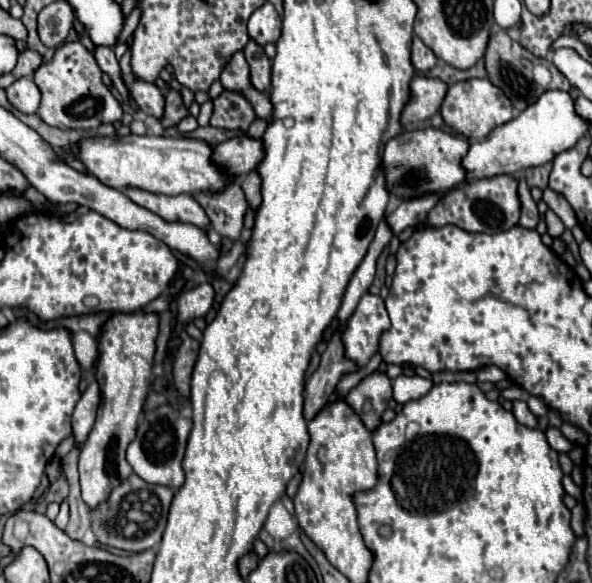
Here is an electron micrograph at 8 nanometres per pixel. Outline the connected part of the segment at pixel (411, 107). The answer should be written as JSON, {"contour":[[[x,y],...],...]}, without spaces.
{"contour":[[[414,76],[410,80],[410,100],[406,102],[406,106],[402,108],[402,114],[400,114],[402,128],[420,124],[420,122],[432,118],[440,110],[446,90],[448,90],[448,86],[442,80]]]}

